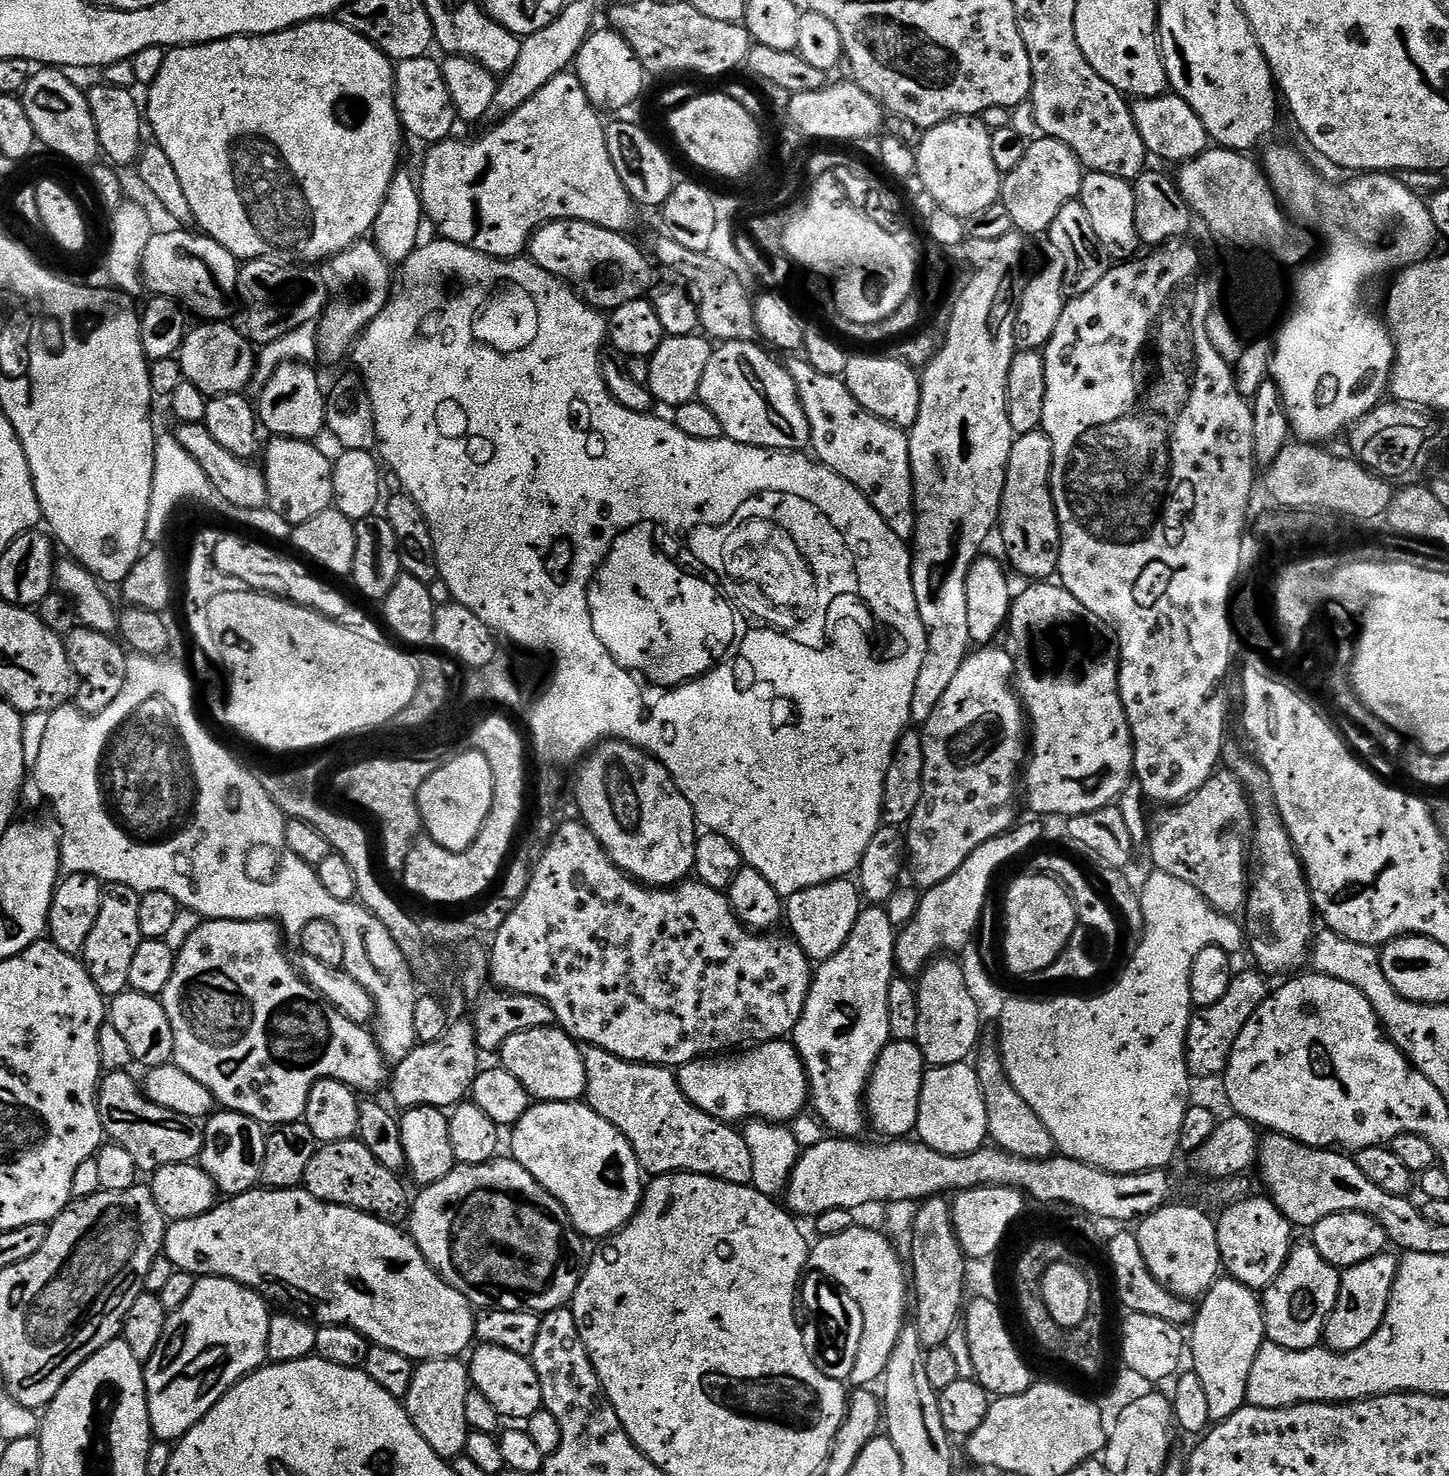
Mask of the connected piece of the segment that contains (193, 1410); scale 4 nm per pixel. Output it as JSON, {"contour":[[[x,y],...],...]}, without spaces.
{"contour":[[[202,1276],[197,1279],[194,1290],[190,1290],[190,1298],[182,1302],[177,1312],[169,1315],[162,1342],[158,1342],[158,1350],[154,1350],[154,1354],[144,1364],[150,1426],[157,1441],[179,1441],[238,1381],[264,1367],[268,1360],[266,1342],[272,1316],[268,1312],[267,1302],[256,1290],[237,1280]]]}

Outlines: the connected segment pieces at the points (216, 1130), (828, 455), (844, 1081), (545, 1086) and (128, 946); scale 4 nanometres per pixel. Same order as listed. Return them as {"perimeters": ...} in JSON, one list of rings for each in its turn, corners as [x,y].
{"perimeters":[[[[220,1110],[207,1117],[203,1129],[204,1145],[198,1163],[210,1174],[217,1189],[228,1198],[253,1191],[261,1183],[262,1162],[266,1158],[265,1125],[241,1112]]],[[[804,358],[787,361],[786,367],[796,380],[808,423],[812,425],[810,448],[815,459],[852,483],[898,535],[911,537],[914,532],[914,481],[909,433],[863,408],[841,377],[818,374]]],[[[868,906],[861,911],[850,938],[829,960],[815,969],[810,994],[802,1010],[802,1018],[790,1033],[796,1051],[804,1060],[810,1081],[810,1104],[825,1129],[832,1128],[837,1137],[856,1138],[866,1128],[866,1093],[868,1080],[882,1050],[892,1040],[890,1034],[890,982],[894,979],[896,967],[897,925],[890,922],[887,907]]],[[[559,1026],[539,1028],[538,1030],[522,1030],[522,1034],[513,1034],[511,1038],[506,1038],[506,1042],[500,1047],[498,1059],[500,1059],[499,1063],[506,1071],[514,1074],[514,1078],[518,1078],[518,1082],[522,1082],[522,1086],[528,1091],[529,1097],[540,1102],[550,1100],[576,1102],[585,1095],[588,1087],[581,1045]]],[[[110,884],[104,888],[102,906],[98,914],[98,922],[94,922],[94,930],[90,930],[90,938],[86,938],[86,946],[82,953],[84,966],[90,978],[94,978],[94,986],[106,998],[121,996],[129,991],[130,966],[134,962],[134,954],[142,946],[140,927],[138,926],[138,906],[141,893],[130,886]]]]}

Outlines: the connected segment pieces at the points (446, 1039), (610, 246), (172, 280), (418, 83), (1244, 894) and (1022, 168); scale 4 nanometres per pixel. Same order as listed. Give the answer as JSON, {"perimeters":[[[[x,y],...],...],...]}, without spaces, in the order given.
{"perimeters":[[[[471,1022],[449,1023],[446,1034],[438,1042],[416,1046],[404,1060],[395,1065],[390,1076],[392,1100],[400,1110],[409,1108],[439,1108],[451,1110],[471,1093],[476,1080],[478,1049],[476,1031]]],[[[556,220],[533,232],[526,252],[532,263],[571,284],[594,308],[614,310],[626,302],[641,299],[654,284],[647,258],[628,238],[590,222]]],[[[196,230],[193,232],[176,231],[180,232],[157,231],[150,238],[150,242],[146,242],[146,250],[140,259],[140,274],[143,283],[146,288],[149,288],[149,293],[167,296],[168,299],[176,301],[177,304],[187,309],[193,317],[195,317],[194,315],[201,316],[198,317],[201,321],[223,321],[228,312],[228,295],[237,291],[242,280],[240,277],[241,265],[236,257],[230,254],[230,250],[226,250],[226,246],[214,242],[209,236]]],[[[431,55],[410,58],[399,61],[395,65],[394,75],[396,77],[396,109],[400,115],[400,123],[403,131],[408,132],[416,140],[425,140],[425,145],[438,144],[442,140],[447,140],[453,135],[452,127],[458,124],[456,106],[450,98],[450,90],[446,90],[444,74],[439,63],[432,61]]],[[[1217,771],[1208,787],[1198,790],[1183,804],[1168,806],[1150,828],[1150,847],[1152,860],[1157,869],[1166,874],[1174,874],[1174,878],[1182,878],[1182,882],[1190,882],[1219,912],[1235,917],[1245,911],[1250,889],[1250,872],[1244,865],[1244,840],[1251,841],[1254,836],[1254,811],[1252,801],[1245,791],[1243,782],[1235,771]]],[[[1033,139],[1029,143],[1026,158],[1022,158],[1022,162],[1018,162],[1018,166],[1012,172],[1007,173],[1002,180],[1002,203],[1006,206],[1006,210],[1010,210],[1013,229],[1028,238],[1038,235],[1039,232],[1040,235],[1047,233],[1054,218],[1058,218],[1058,212],[1079,197],[1080,187],[1086,175],[1084,165],[1070,150],[1070,146],[1057,140],[1039,139],[1036,141]]]]}

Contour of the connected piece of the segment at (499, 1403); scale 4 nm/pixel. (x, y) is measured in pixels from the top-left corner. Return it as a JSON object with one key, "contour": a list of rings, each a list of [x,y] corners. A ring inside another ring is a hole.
{"contour":[[[480,1344],[471,1356],[471,1387],[486,1394],[486,1399],[494,1405],[494,1410],[498,1410],[501,1418],[513,1416],[516,1419],[513,1421],[527,1422],[536,1412],[541,1411],[544,1399],[538,1374],[534,1374],[534,1366],[529,1357],[514,1354],[514,1350],[506,1350],[497,1344]]]}

